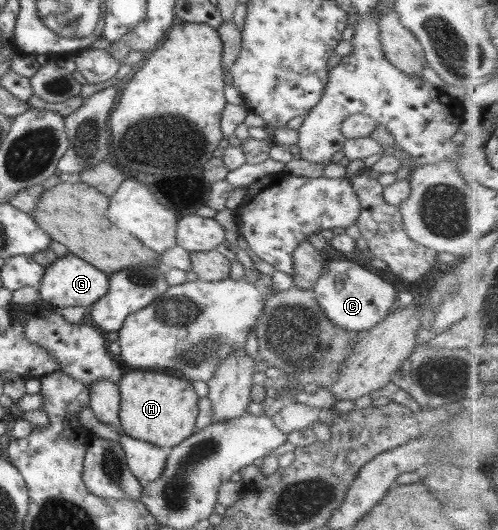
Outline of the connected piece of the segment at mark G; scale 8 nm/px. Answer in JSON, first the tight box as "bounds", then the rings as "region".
{"bounds":[39,252,109,307],"region":[[[69,252],[45,267],[39,295],[52,307],[91,306],[106,294],[108,287],[109,278],[105,272]]]}

